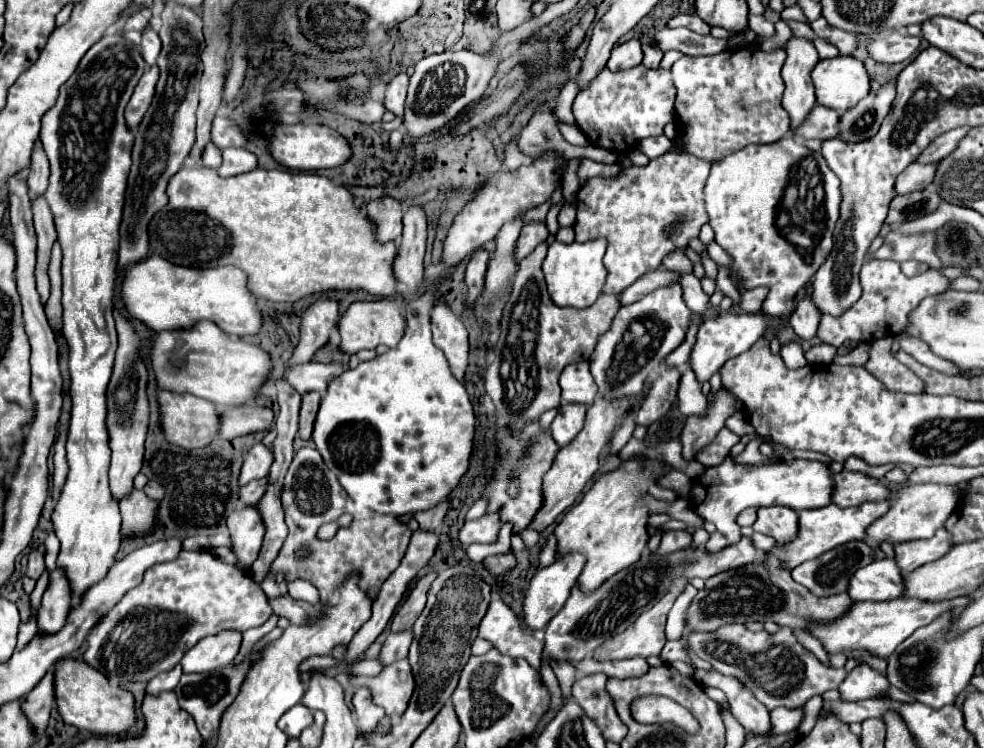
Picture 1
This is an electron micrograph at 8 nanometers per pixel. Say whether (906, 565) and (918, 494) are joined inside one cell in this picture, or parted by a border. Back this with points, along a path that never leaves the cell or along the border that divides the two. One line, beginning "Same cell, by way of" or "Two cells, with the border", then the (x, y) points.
Two cells, with the border (894, 546), (898, 545), (899, 543), (916, 541), (919, 539), (930, 539), (931, 537), (935, 536), (937, 529), (943, 528), (944, 526)

